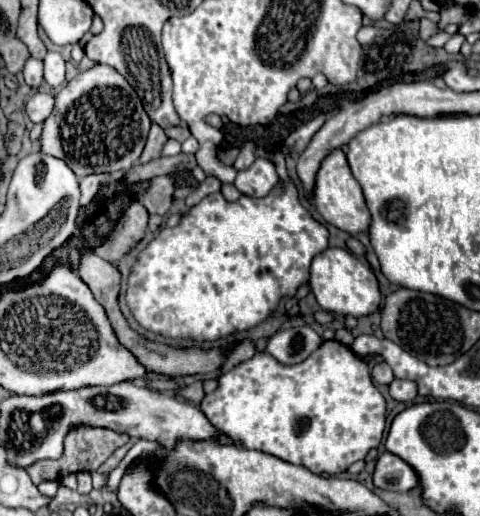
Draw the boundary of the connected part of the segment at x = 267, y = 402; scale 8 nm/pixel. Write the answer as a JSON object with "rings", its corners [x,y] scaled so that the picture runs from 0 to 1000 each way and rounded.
{"rings":[[[675,661],[642,696],[633,696],[629,703],[617,703],[617,707],[588,707],[579,703],[563,684],[533,684],[525,696],[492,707],[488,715],[479,715],[475,723],[463,723],[454,731],[454,754],[425,766],[421,781],[417,781],[417,793],[425,797],[425,804],[438,812],[438,820],[450,828],[450,831],[463,831],[475,847],[483,847],[488,855],[504,859],[513,870],[533,870],[533,874],[550,874],[550,878],[563,878],[588,893],[600,893],[600,897],[613,897],[613,901],[629,901],[638,909],[646,909],[650,917],[658,921],[700,921],[700,917],[717,917],[738,893],[750,893],[763,886],[763,878],[775,870],[775,866],[788,866],[792,855],[796,855],[796,839],[800,839],[800,824],[804,824],[804,777],[796,769],[796,762],[779,750],[775,734],[771,734],[771,715],[767,715],[767,703],[750,700],[738,692],[733,676],[713,669],[708,661]]]}

